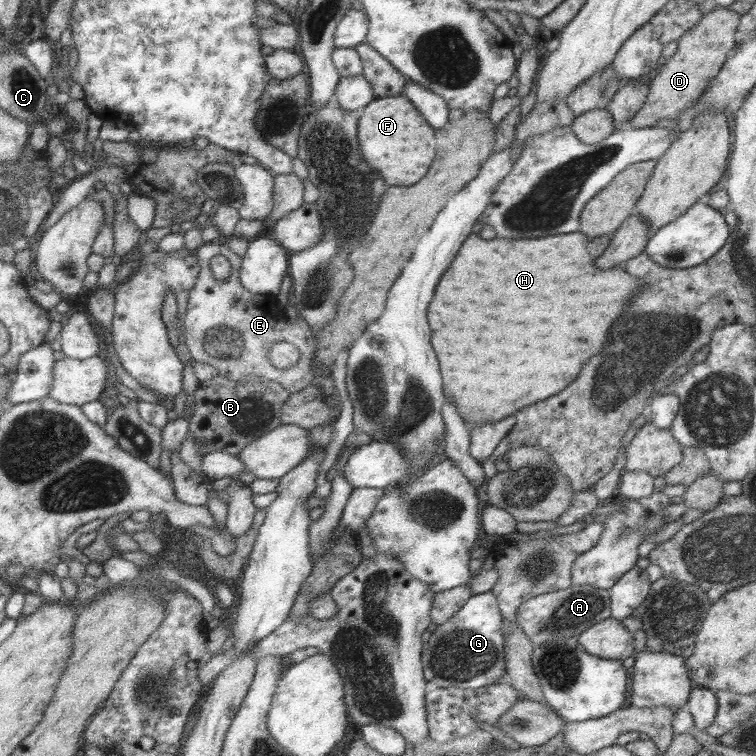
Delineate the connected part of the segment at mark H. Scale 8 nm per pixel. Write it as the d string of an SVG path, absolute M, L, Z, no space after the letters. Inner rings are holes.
M571 232L567 236L547 236L547 238L535 238L535 240L511 240L511 238L493 238L493 240L481 240L479 235L469 233L465 237L463 246L459 248L459 254L451 260L451 266L443 272L435 286L433 300L427 308L427 322L431 328L431 346L437 354L437 360L441 364L441 376L443 376L443 396L447 396L459 416L469 425L482 422L495 422L507 416L511 416L522 406L533 404L537 400L546 399L565 388L571 380L575 380L579 368L583 362L601 350L601 346L607 340L607 328L609 324L619 316L623 310L627 298L640 288L640 280L627 276L621 268L609 268L609 270L597 270L593 268L593 258L597 258L606 249L612 234L605 233L601 236L583 236L582 232Z

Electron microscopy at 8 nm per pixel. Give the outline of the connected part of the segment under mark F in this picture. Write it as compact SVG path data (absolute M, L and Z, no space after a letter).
M405 96L375 98L358 115L359 152L381 174L385 184L411 186L425 176L435 156L435 134Z

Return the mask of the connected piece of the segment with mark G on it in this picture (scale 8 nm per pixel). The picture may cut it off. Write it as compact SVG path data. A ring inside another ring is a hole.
M490 592L472 595L445 623L430 628L431 636L422 646L420 661L426 682L433 682L439 688L469 688L499 683L506 676L503 618L498 610L497 600Z

